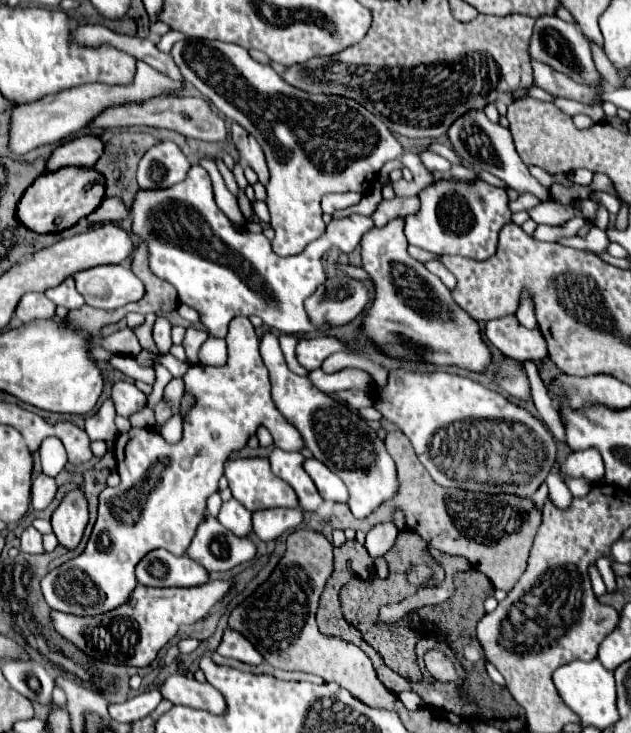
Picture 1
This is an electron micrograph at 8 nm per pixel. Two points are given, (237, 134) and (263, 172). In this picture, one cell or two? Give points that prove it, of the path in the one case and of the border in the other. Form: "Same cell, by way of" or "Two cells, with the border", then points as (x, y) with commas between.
Same cell, by way of (247, 153)

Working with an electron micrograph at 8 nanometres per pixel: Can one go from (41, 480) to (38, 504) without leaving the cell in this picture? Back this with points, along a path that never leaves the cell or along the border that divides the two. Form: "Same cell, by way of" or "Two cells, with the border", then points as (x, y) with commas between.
Same cell, by way of (40, 492)

